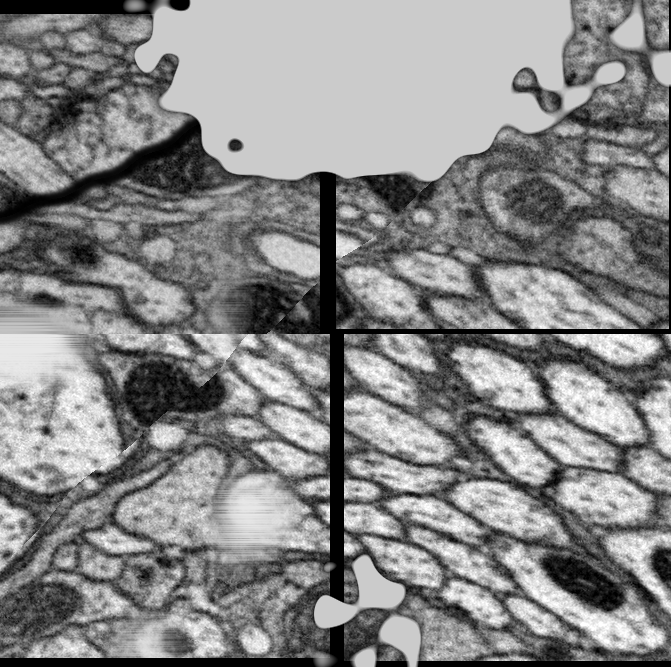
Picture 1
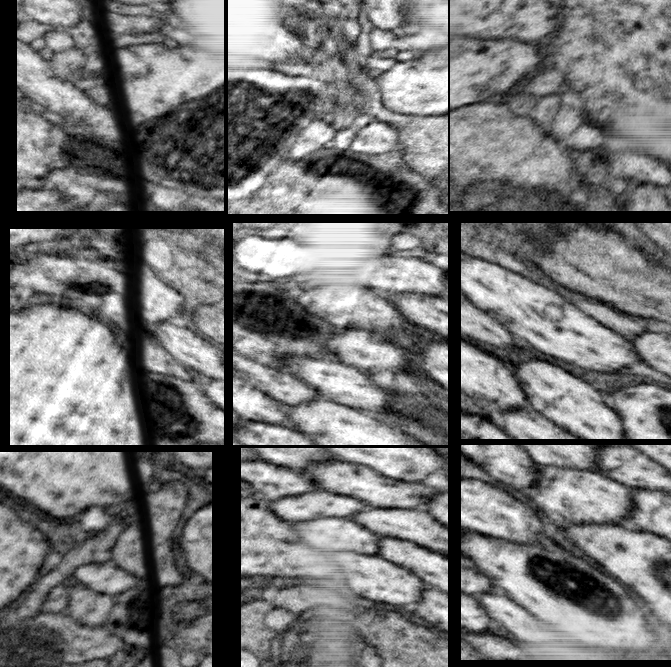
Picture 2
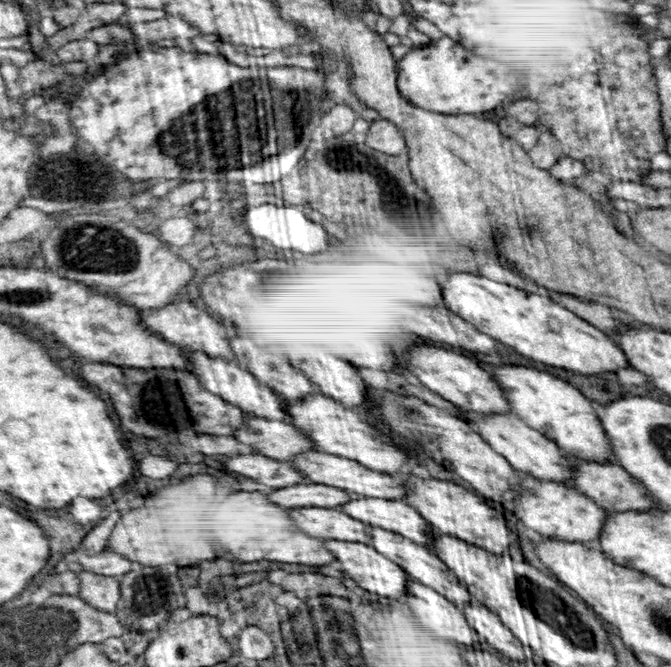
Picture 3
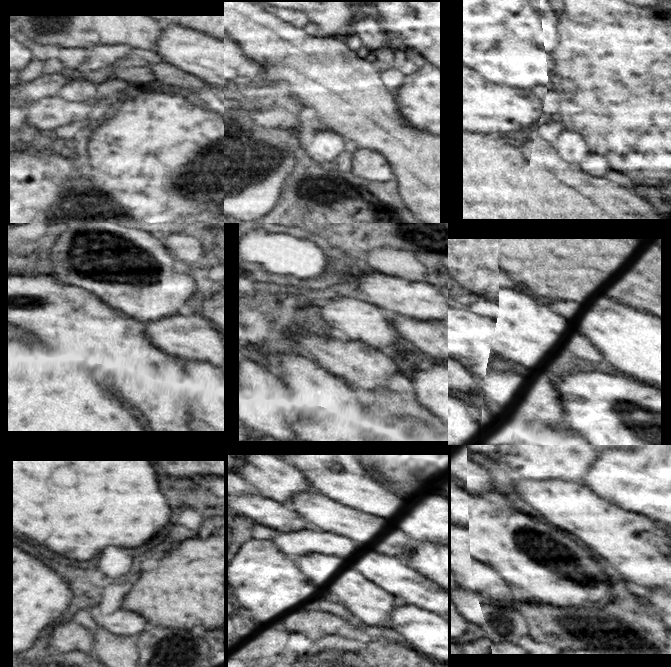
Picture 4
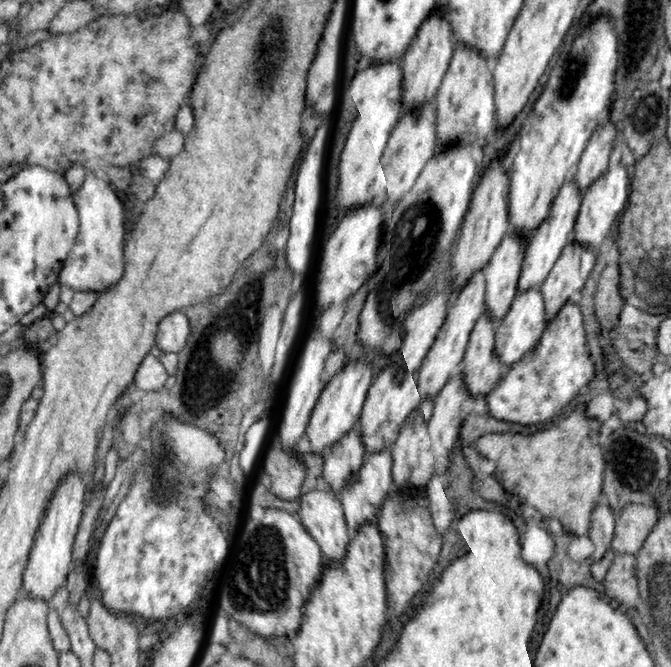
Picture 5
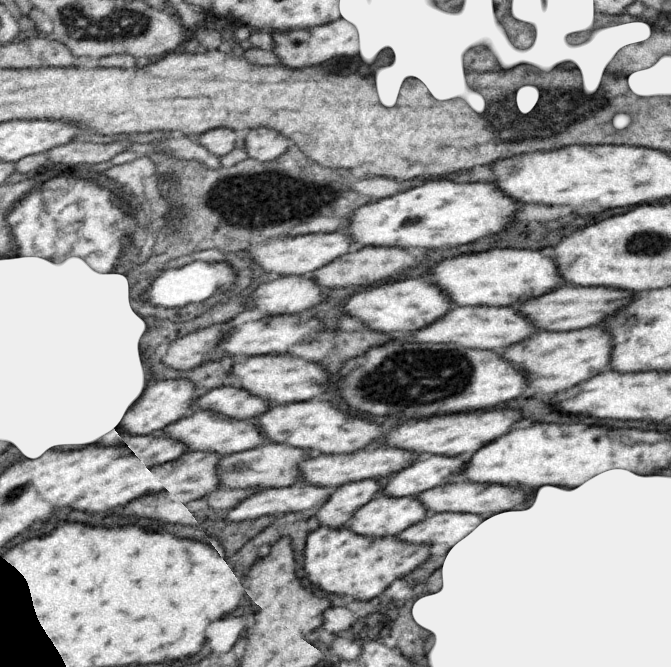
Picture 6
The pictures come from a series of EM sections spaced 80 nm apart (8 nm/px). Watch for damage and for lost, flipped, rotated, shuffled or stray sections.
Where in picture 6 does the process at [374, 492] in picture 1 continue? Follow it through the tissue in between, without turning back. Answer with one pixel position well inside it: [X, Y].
[346, 500]

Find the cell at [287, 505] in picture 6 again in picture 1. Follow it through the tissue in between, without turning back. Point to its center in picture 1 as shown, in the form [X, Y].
[283, 458]

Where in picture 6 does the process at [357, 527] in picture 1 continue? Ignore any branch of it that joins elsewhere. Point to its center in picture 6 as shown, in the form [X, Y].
[386, 516]

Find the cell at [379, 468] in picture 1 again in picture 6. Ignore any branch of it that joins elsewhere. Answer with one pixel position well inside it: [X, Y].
[326, 470]

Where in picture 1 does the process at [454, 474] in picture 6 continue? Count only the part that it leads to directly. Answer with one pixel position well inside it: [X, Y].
[435, 514]

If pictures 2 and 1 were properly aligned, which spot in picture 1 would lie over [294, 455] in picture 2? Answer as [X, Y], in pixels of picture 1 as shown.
[294, 432]

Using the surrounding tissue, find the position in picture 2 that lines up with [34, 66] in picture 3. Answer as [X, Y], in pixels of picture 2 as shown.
[76, 51]

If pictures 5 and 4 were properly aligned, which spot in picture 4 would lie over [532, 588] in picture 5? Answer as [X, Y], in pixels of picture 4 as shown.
[76, 553]

